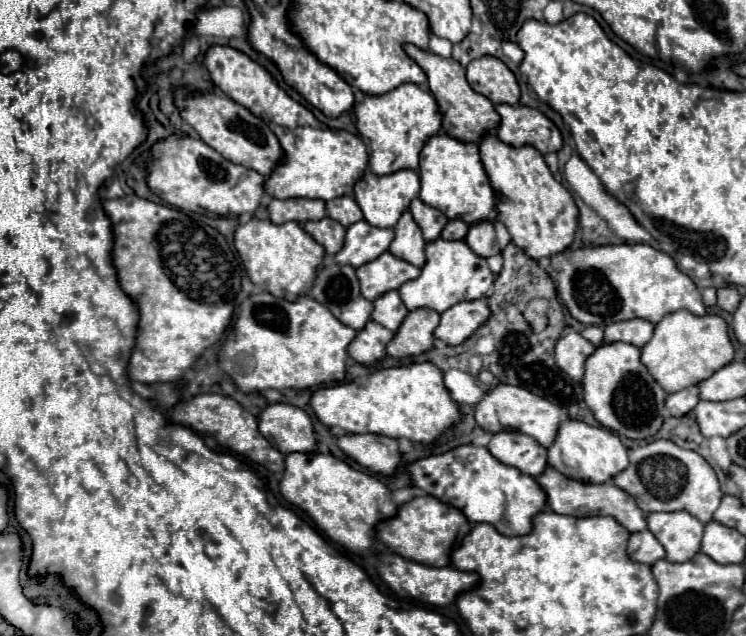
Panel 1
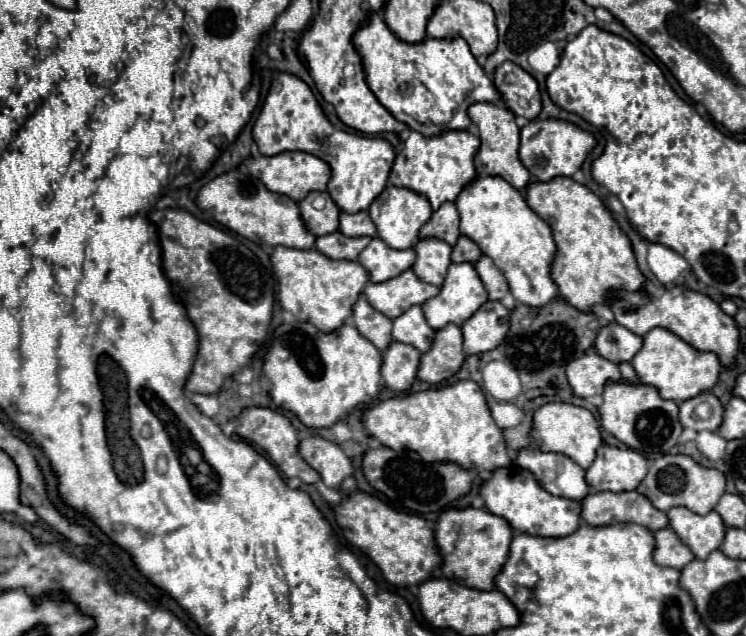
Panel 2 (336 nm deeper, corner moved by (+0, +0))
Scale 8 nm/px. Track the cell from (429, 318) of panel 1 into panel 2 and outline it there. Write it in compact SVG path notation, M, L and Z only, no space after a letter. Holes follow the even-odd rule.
M448 324L436 330L432 348L422 354L416 376L428 384L438 384L450 378L464 362L466 354L462 352L462 332L460 326Z

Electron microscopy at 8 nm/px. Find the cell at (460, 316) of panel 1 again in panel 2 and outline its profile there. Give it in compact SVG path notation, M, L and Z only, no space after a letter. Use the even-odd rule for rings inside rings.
M484 302L464 324L464 352L480 354L502 344L510 328L510 310L502 302Z

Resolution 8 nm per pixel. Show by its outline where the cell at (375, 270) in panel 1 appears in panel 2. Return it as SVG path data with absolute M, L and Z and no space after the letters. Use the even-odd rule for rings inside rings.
M404 270L396 278L386 282L368 284L364 288L364 298L384 316L396 318L398 314L406 312L414 304L422 304L434 294L438 294L438 286L422 282L412 270Z

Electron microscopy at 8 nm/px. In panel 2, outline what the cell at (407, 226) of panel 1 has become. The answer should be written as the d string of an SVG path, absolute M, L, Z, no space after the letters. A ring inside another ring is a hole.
M420 238L414 246L416 260L412 264L414 274L434 286L444 282L446 270L450 266L450 246L438 238Z

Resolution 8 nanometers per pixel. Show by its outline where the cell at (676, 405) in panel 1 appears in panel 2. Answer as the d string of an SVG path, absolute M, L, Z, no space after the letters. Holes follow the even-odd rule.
M710 392L680 402L680 424L692 430L716 430L722 422L722 404Z

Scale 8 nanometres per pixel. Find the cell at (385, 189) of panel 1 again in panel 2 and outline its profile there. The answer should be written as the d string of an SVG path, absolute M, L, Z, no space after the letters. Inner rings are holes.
M386 186L384 192L370 204L368 214L378 228L378 238L382 238L390 248L402 250L402 248L412 248L414 242L418 242L418 230L430 218L432 206L426 196L422 196L410 188Z

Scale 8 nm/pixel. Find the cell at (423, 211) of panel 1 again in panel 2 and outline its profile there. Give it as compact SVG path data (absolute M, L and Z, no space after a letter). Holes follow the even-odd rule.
M444 202L438 210L432 212L430 220L420 228L420 236L422 238L440 238L448 242L450 246L454 246L454 242L460 236L458 224L460 224L460 218L458 218L458 210L454 202Z

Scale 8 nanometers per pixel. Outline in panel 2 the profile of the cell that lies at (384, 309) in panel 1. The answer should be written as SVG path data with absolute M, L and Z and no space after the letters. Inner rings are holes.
M412 306L410 310L406 310L398 318L394 318L392 324L394 324L392 326L392 338L394 340L404 342L404 344L412 344L420 352L430 350L434 330L424 320L424 314L422 314L420 306Z

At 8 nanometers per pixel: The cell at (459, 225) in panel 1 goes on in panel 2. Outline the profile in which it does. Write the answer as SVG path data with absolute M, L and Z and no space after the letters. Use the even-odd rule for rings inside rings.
M460 236L452 246L452 262L476 262L480 256L482 252L478 250L478 246L466 236Z

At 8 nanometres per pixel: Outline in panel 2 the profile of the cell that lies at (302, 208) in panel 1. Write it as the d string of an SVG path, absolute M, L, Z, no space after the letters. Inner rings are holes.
M310 192L304 200L298 202L298 208L300 208L300 216L306 224L306 228L314 234L314 236L322 236L322 234L330 234L334 230L338 230L338 214L340 214L340 208L332 202L332 198L322 192L322 196L326 198L326 206L324 210L314 210L312 208L312 200L318 196L320 192Z

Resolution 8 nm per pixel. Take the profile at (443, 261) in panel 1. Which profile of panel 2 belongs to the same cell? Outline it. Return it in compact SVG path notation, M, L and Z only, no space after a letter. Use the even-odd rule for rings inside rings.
M460 262L460 264L450 264L448 266L448 274L444 278L444 284L440 286L440 292L438 296L426 300L422 304L422 310L424 310L424 318L428 320L428 324L434 328L434 330L440 330L442 326L446 324L462 324L466 318L470 318L484 302L488 300L486 296L486 288L482 286L482 280L478 278L476 274L476 268L470 264L470 262Z

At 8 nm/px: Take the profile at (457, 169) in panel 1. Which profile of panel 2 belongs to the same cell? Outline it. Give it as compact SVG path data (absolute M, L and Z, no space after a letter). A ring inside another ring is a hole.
M478 176L462 188L454 204L460 212L460 234L474 240L482 254L494 260L518 302L540 308L558 298L558 286L550 278L550 264L556 252L552 230L530 210L520 190L500 176Z

